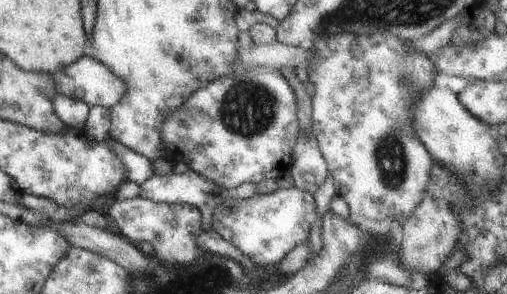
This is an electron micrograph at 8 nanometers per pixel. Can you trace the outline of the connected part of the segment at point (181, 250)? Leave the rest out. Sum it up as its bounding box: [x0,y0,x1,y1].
[104,196,207,266]

